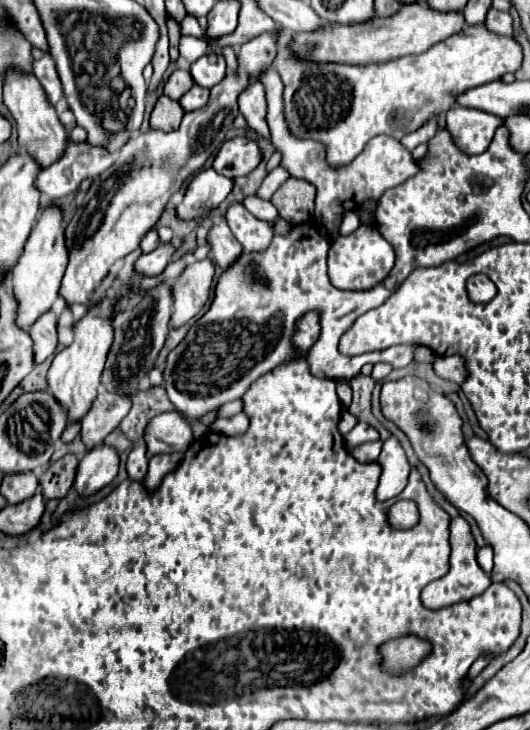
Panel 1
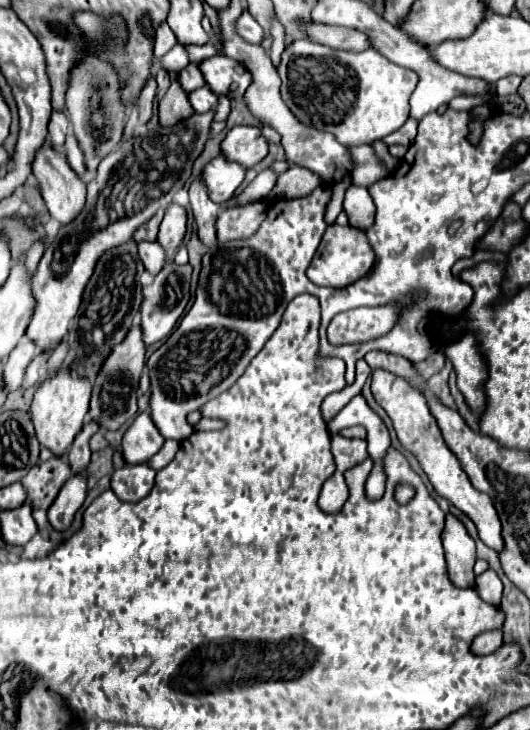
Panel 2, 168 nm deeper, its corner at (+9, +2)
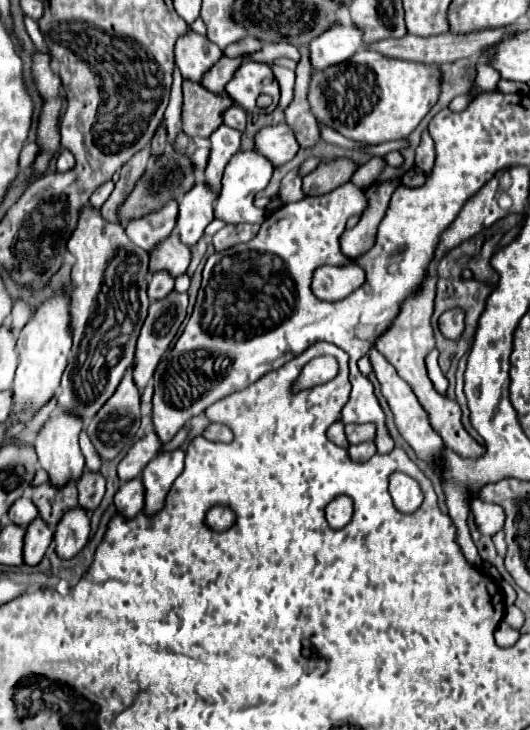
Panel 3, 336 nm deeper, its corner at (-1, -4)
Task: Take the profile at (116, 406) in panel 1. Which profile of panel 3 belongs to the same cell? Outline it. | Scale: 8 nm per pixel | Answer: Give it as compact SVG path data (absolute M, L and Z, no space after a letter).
M86 470L82 474L82 480L78 480L76 486L78 486L78 500L80 500L80 506L84 510L92 512L100 506L100 502L104 498L104 492L106 492L104 484L106 484L106 480L100 472Z

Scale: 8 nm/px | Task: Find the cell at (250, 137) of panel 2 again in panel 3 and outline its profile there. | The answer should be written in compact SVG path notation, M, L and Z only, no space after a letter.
M284 122L278 126L262 128L256 134L256 150L262 152L274 166L282 166L282 164L290 162L296 156L298 148L300 148L300 144L298 144L292 128Z

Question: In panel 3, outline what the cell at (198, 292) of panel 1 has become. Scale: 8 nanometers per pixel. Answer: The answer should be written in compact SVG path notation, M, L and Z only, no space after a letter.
M170 292L170 296L166 296L166 300L160 300L158 304L150 304L148 318L140 330L140 336L138 336L138 344L136 344L136 352L134 352L134 364L132 364L132 378L134 378L134 384L140 392L144 390L148 380L152 378L160 358L164 356L170 342L174 340L174 336L180 328L180 322L186 318L186 306L188 306L188 294L176 294L176 292Z

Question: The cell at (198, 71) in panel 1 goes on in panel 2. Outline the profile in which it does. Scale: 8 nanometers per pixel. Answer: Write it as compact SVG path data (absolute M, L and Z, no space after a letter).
M224 54L202 60L198 68L214 94L228 94L230 98L234 98L234 92L230 88L232 84L236 84L236 98L242 98L244 90L248 88L250 74L244 70L244 66L240 66L240 62Z

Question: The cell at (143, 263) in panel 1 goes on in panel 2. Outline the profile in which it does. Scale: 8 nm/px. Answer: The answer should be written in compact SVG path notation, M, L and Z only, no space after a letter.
M170 204L166 210L166 216L160 224L158 232L158 244L164 250L176 250L186 234L186 210L182 206Z

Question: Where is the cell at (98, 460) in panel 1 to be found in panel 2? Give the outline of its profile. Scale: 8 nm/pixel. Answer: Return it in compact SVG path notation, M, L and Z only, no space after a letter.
M78 472L62 486L56 502L48 510L48 520L56 530L66 530L74 518L74 512L84 504L88 492L88 474Z

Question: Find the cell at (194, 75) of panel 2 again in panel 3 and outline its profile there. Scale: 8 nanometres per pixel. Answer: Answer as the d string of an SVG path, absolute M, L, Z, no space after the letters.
M238 56L238 58L220 58L210 72L206 72L206 80L202 80L204 88L210 88L210 92L224 92L226 84L232 80L234 72L242 66L242 62L246 60L246 56Z

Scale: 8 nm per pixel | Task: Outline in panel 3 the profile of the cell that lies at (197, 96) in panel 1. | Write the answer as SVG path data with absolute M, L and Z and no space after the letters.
M234 104L232 108L226 110L226 114L224 114L224 124L230 126L230 128L234 128L234 130L244 132L244 128L246 128L246 116L248 116L246 110L240 108L238 104Z

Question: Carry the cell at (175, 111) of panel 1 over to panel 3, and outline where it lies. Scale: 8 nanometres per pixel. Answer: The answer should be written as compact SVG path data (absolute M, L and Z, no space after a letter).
M186 80L184 90L184 110L182 110L182 128L194 138L210 138L210 134L222 124L222 114L234 104L230 96L214 94L202 84Z

